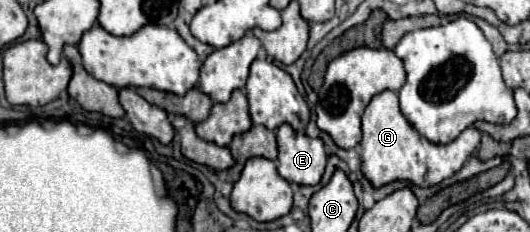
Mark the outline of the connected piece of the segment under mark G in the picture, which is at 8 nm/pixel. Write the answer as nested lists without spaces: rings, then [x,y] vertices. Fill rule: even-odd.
[[[392,90],[376,94],[362,114],[362,174],[374,186],[380,188],[390,182],[410,182],[418,188],[430,188],[440,184],[444,178],[456,174],[470,154],[480,144],[480,132],[470,126],[450,144],[432,144],[422,138],[402,116],[398,108],[398,96]]]

